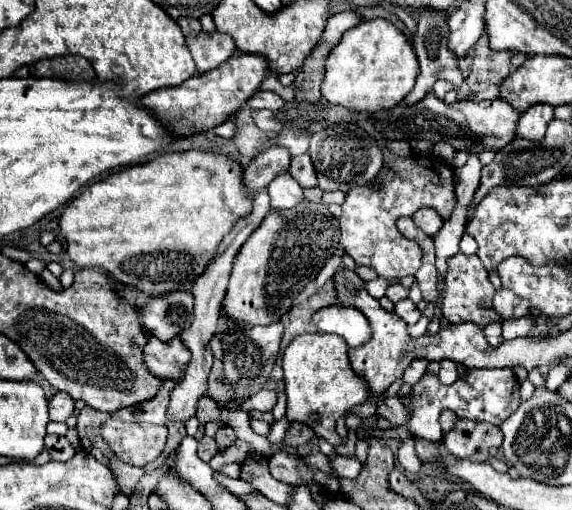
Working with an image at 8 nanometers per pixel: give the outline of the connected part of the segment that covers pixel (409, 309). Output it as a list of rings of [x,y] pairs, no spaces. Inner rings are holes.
[[[402,300],[396,304],[396,314],[406,322],[406,324],[416,324],[422,316],[418,306],[412,300]]]

